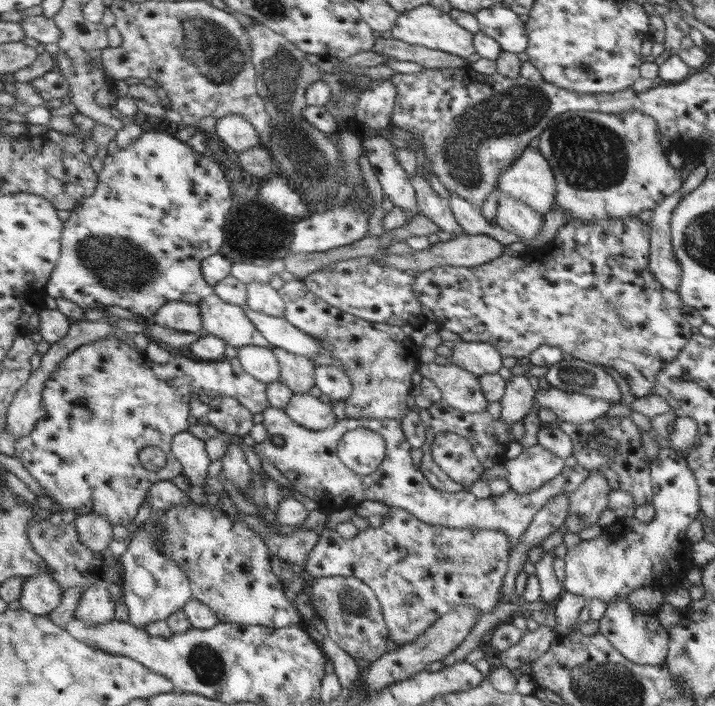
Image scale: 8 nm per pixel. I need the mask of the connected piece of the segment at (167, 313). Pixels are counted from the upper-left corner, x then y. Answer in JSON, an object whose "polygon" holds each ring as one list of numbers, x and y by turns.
{"polygon":[[174,300,165,304,153,322,186,333,205,330,202,309,193,302,183,300]]}

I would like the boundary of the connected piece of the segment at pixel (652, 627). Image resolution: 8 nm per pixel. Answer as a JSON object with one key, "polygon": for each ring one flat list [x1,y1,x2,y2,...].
{"polygon":[[627,597,609,600,606,615,598,621,598,633,605,636,624,658,636,664,664,665,668,656,669,636,666,629,658,626,654,615,634,611]]}

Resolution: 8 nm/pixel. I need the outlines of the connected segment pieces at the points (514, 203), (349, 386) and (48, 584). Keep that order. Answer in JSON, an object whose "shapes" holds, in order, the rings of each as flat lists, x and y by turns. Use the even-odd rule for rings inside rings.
{"shapes":[[[501,191,497,213,498,224,522,238,534,238,542,230,545,215,536,212,526,202]],[[334,365,317,366,317,386,321,392,332,398,332,401,347,401,354,392,352,377]],[[49,573,32,576,23,585,21,606,38,616,50,616,65,599,65,588]]]}

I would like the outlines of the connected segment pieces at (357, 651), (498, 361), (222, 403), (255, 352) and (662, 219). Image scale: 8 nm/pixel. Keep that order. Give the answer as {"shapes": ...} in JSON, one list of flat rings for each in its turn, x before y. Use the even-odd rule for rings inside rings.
{"shapes":[[[320,577,314,581,311,596,315,614,327,625,329,635,354,658,376,662,388,652,392,638,384,608,375,590,356,577]],[[456,340,451,361,483,377,504,368,504,355,492,343]],[[221,396,211,402,211,411,207,414,209,422,218,430,229,434,246,436,254,428,254,413,237,398]],[[250,345,241,346,238,350,239,359,252,376,268,384,283,380,278,355,271,348]],[[680,190,667,196,653,209,652,220,649,222,651,228,648,256,650,272,654,272,654,278,662,284,663,288,674,292,678,292,678,284,681,282,681,268,671,245,670,214,682,197]]]}

